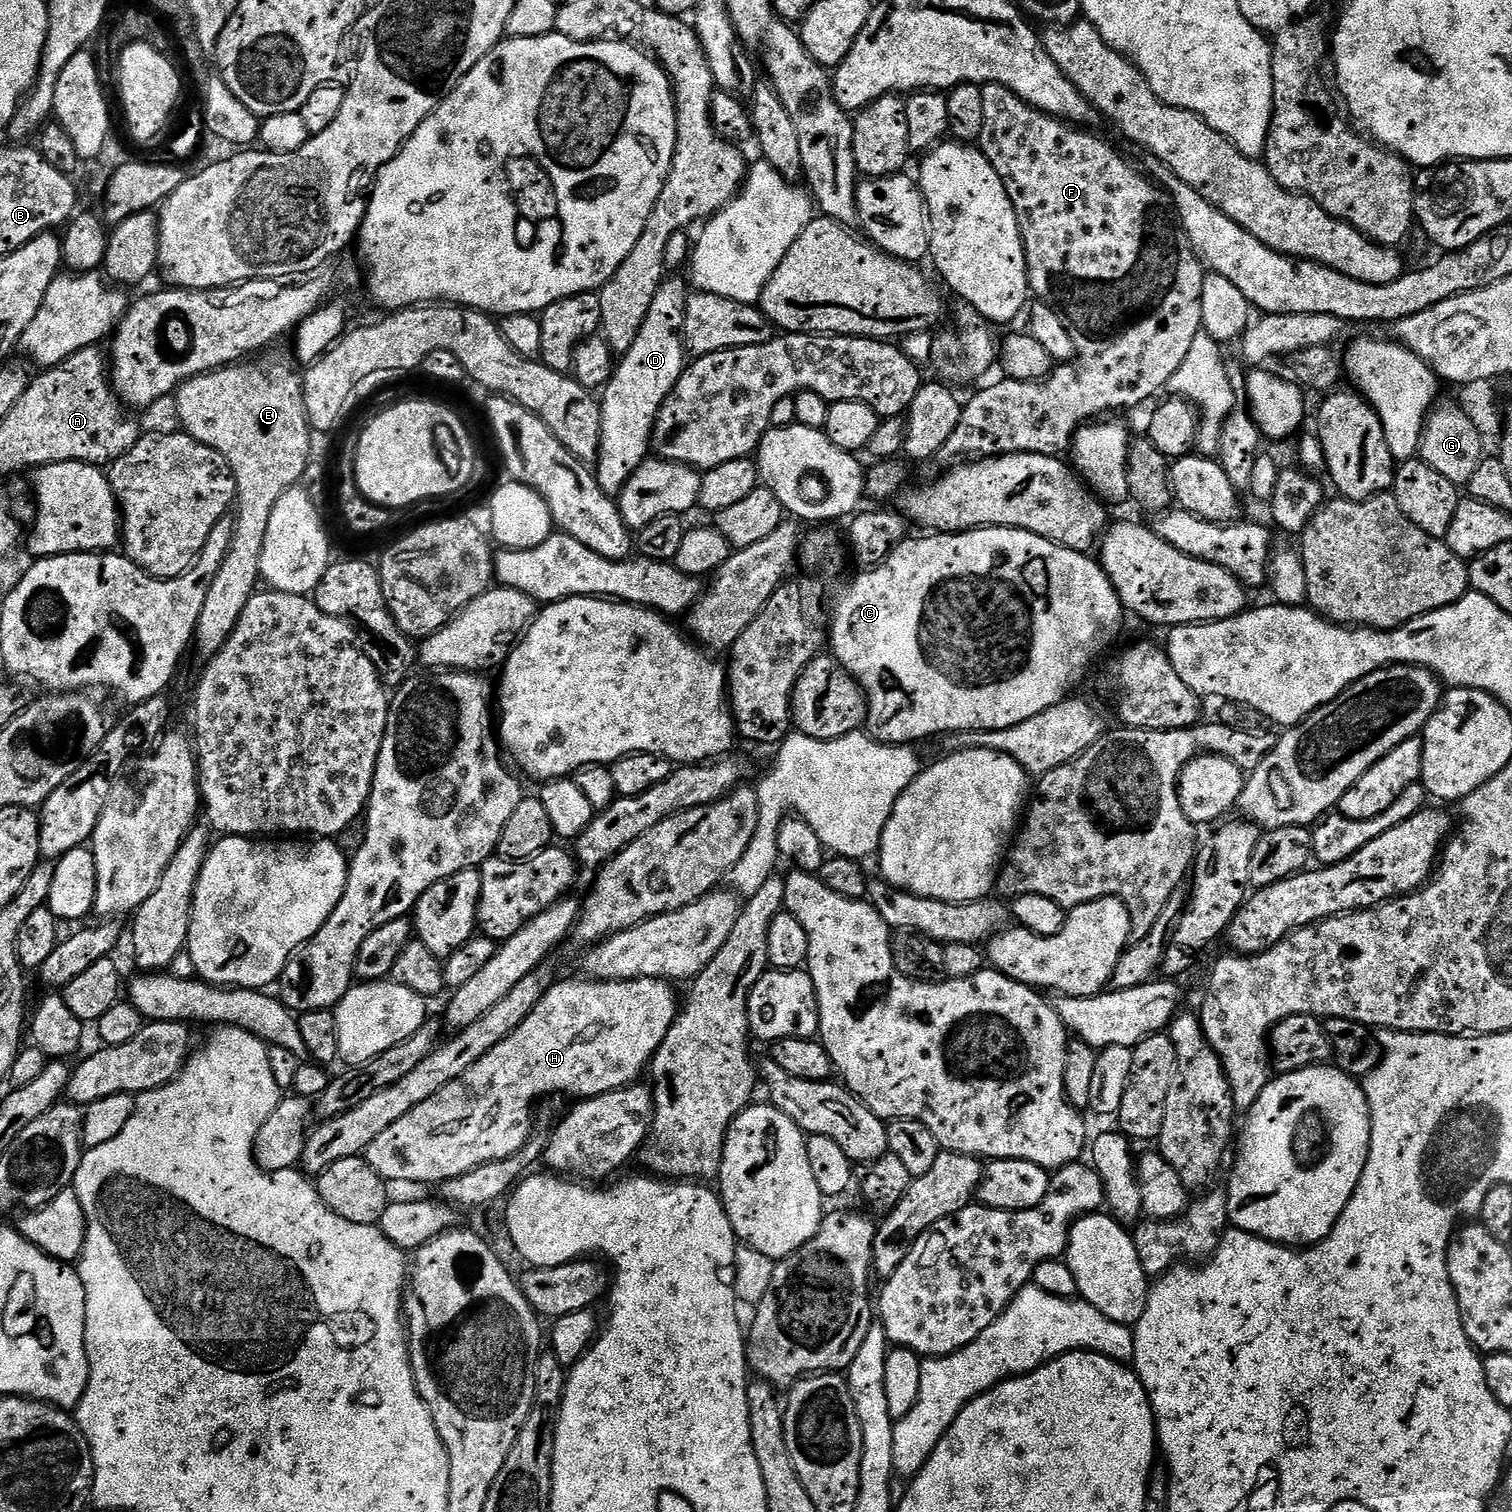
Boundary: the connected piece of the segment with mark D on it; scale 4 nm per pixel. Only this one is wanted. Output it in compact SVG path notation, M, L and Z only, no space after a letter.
M668 278L661 284L634 338L634 346L630 346L630 350L619 357L612 377L602 388L602 434L594 471L602 490L606 490L606 494L613 498L619 497L626 482L630 482L633 474L649 459L652 431L656 428L658 414L686 367L682 333L684 304L690 295L690 284L687 279L684 280Z

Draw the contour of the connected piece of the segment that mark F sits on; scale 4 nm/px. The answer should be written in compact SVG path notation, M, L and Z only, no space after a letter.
M985 84L982 87L983 121L978 139L978 147L984 157L994 166L998 178L1002 178L1002 186L1006 186L1006 194L1016 211L1018 226L1024 243L1026 266L1028 267L1028 286L1031 295L1039 303L1048 304L1064 320L1068 327L1070 338L1076 347L1076 355L1067 362L1060 362L1043 380L1009 380L1000 378L997 384L984 388L972 401L965 403L960 410L960 421L954 429L954 434L942 446L940 456L960 456L964 458L983 458L985 456L1004 456L1008 452L1029 452L1030 454L1046 454L1047 456L1063 457L1072 447L1072 439L1076 431L1085 424L1095 421L1103 412L1112 412L1115 408L1124 408L1127 404L1136 404L1139 400L1148 400L1151 396L1159 397L1167 389L1170 378L1174 378L1178 366L1186 362L1186 354L1190 354L1190 346L1194 338L1204 328L1202 322L1202 282L1206 269L1194 254L1190 242L1183 229L1180 219L1176 216L1176 206L1172 197L1148 175L1147 171L1135 168L1118 149L1107 144L1100 136L1095 136L1092 130L1057 120L1030 106L1018 94L1014 94L1001 84Z

